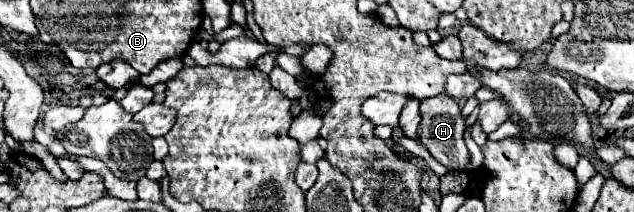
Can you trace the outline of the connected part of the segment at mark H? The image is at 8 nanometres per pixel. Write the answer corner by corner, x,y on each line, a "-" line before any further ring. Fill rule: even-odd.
438,94
434,98
424,98
420,102
420,126
418,126
418,138
428,148
428,152
442,162
444,166
452,170
464,170
468,164
468,148
464,144
464,120
460,116
460,106
456,100
452,100
448,94

